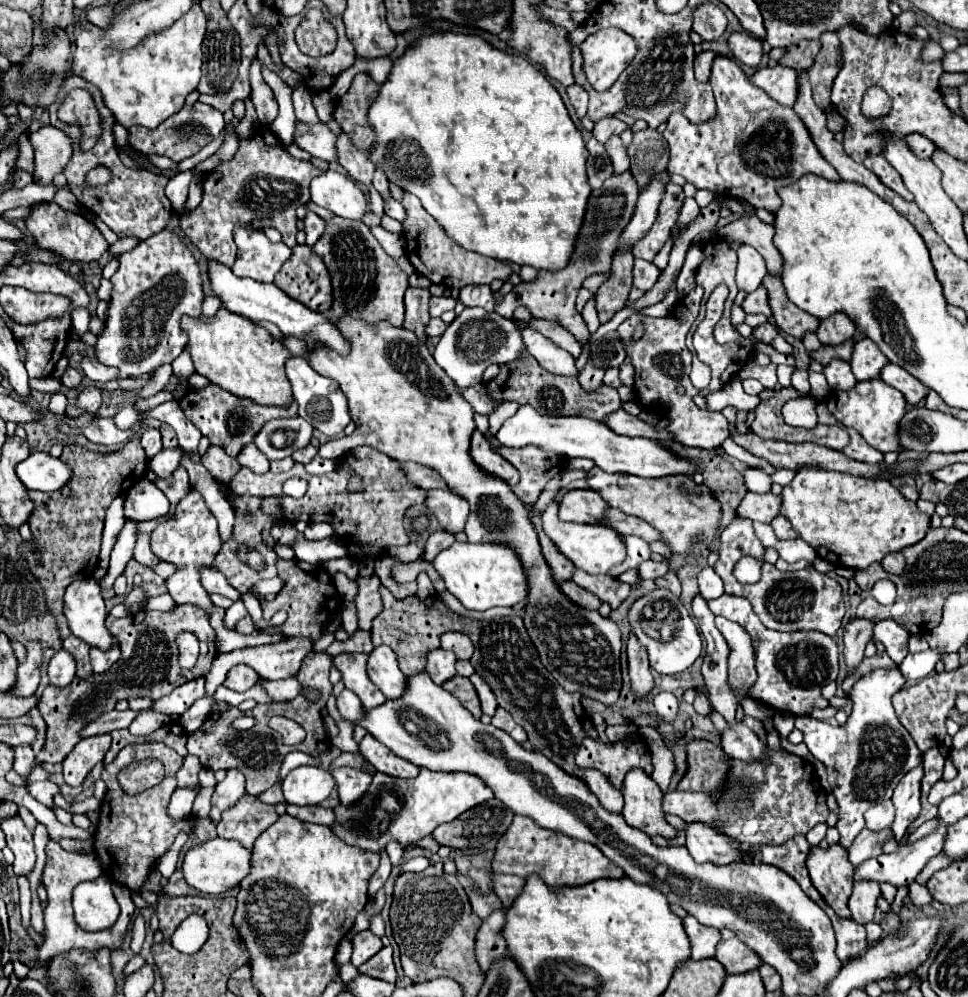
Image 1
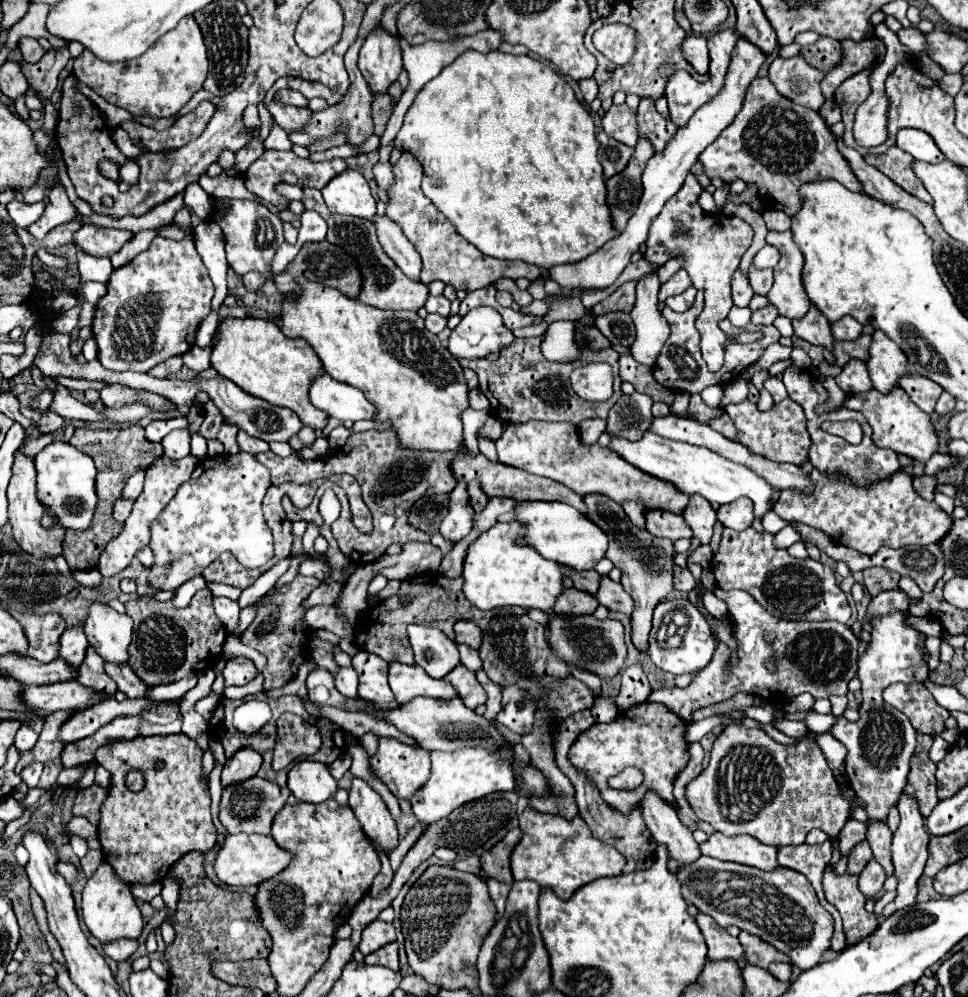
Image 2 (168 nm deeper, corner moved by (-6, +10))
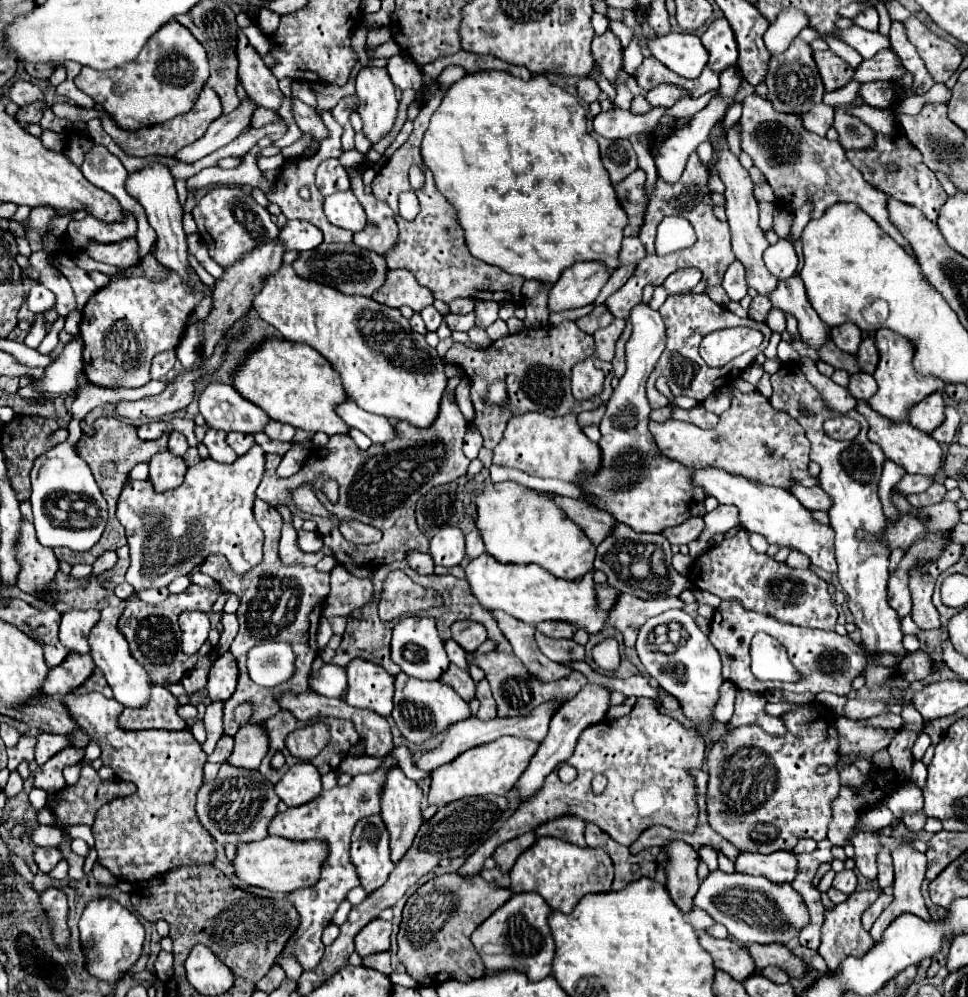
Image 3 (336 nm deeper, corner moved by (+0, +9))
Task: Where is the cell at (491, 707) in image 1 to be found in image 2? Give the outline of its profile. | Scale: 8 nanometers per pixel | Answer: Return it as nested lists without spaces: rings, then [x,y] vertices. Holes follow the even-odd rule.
[[[483,668],[477,670],[477,680],[481,682],[481,686],[487,692],[487,712],[485,712],[485,716],[489,720],[493,720],[495,714],[501,710],[501,688],[489,680],[489,676],[485,674]]]

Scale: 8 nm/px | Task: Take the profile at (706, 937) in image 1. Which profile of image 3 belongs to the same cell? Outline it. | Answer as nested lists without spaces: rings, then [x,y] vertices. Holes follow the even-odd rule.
[[[701,933],[699,943],[713,957],[715,967],[729,973],[737,981],[745,981],[757,971],[747,945],[741,945],[735,939],[715,939],[707,933]]]

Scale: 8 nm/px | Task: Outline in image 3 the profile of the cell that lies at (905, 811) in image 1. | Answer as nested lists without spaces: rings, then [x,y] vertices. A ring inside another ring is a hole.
[[[901,845],[893,853],[893,867],[895,867],[895,883],[893,883],[893,903],[879,915],[871,929],[871,937],[881,941],[883,931],[895,921],[899,915],[911,913],[925,921],[931,921],[929,911],[925,907],[921,895],[921,883],[925,879],[925,865],[927,859],[923,853],[915,851],[911,845]]]

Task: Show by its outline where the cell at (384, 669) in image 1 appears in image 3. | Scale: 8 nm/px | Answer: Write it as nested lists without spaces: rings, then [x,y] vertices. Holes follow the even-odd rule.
[[[399,673],[395,677],[395,697],[393,697],[391,717],[407,741],[421,745],[423,741],[443,733],[449,725],[461,719],[469,719],[471,709],[449,685],[443,685],[439,681],[423,681],[423,679],[415,679],[405,673]]]

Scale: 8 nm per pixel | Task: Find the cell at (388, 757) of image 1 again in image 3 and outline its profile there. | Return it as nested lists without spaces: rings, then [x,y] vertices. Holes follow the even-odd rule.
[[[399,767],[389,771],[387,783],[381,791],[381,819],[389,831],[389,847],[391,847],[391,861],[393,863],[399,863],[403,859],[407,849],[413,845],[417,831],[425,823],[425,819],[421,815],[421,799],[423,799],[423,791],[419,789],[419,785],[415,781],[407,779]]]

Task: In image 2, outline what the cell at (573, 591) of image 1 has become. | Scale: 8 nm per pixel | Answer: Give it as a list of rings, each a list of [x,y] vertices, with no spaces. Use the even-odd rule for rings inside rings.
[[[565,588],[563,596],[555,602],[557,614],[593,614],[597,610],[599,602],[589,592],[579,592],[577,588]]]

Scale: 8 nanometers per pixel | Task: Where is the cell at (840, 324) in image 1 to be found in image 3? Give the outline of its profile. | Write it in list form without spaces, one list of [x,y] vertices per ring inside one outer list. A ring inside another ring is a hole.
[[[847,323],[847,325],[839,325],[839,327],[833,327],[831,329],[831,337],[833,337],[833,343],[845,351],[845,353],[851,353],[855,355],[857,349],[859,349],[859,343],[861,343],[861,329],[857,329],[857,325],[853,323]]]

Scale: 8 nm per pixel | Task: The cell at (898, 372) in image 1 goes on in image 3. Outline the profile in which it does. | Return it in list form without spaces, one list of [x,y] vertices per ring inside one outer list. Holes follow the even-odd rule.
[[[933,393],[931,397],[927,397],[925,401],[921,401],[915,409],[911,409],[911,425],[917,429],[923,429],[925,433],[933,433],[933,429],[937,429],[937,425],[941,425],[941,421],[945,419],[945,403],[941,393]]]

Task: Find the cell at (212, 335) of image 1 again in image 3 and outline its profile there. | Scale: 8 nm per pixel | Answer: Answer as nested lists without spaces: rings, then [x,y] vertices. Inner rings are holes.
[[[267,339],[257,351],[249,353],[245,365],[235,373],[233,387],[271,419],[293,425],[295,429],[325,433],[329,437],[349,433],[349,425],[337,415],[335,407],[347,401],[339,373],[329,361],[305,343]]]

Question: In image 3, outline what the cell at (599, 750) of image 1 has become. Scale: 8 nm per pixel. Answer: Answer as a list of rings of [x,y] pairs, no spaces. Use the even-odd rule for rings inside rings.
[[[637,699],[631,713],[617,721],[603,721],[591,725],[581,733],[575,753],[569,757],[569,765],[577,769],[577,779],[563,783],[557,777],[557,769],[545,779],[543,789],[533,795],[521,809],[517,809],[505,825],[489,837],[467,861],[457,869],[461,877],[473,877],[481,873],[483,861],[493,851],[513,837],[533,831],[545,821],[557,817],[575,815],[585,823],[595,823],[617,843],[629,847],[651,825],[665,825],[673,831],[693,833],[697,827],[697,785],[689,769],[701,769],[705,755],[705,743],[687,727],[661,713],[653,699]],[[603,773],[607,777],[607,789],[601,795],[591,791],[593,775]]]

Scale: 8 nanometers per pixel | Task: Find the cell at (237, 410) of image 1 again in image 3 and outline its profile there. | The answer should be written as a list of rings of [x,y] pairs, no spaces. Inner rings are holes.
[[[209,429],[205,439],[203,439],[203,445],[209,449],[209,457],[211,459],[215,459],[219,463],[233,463],[237,459],[237,453],[225,443],[225,435],[227,433]]]

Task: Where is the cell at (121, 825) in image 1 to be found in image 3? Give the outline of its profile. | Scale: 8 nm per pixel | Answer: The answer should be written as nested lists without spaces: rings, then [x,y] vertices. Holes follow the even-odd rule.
[[[69,693],[65,695],[65,705],[71,711],[71,717],[79,723],[79,727],[85,729],[89,737],[101,745],[103,765],[111,767],[119,779],[137,785],[137,791],[133,795],[115,799],[103,805],[101,811],[97,813],[93,823],[95,849],[99,853],[97,861],[105,865],[119,881],[129,881],[129,883],[141,883],[145,879],[165,875],[175,867],[213,863],[215,861],[213,837],[201,827],[195,815],[195,795],[203,783],[203,765],[207,761],[207,755],[203,753],[201,745],[193,741],[191,731],[189,729],[125,731],[117,725],[117,717],[121,715],[123,705],[117,703],[115,699],[103,697],[101,693],[85,693],[85,695]]]

